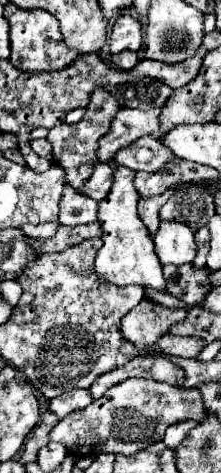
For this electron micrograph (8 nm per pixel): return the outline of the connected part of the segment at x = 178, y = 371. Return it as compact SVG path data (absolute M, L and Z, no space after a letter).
M134 357L130 363L122 365L120 369L114 369L112 373L104 373L104 377L98 377L90 387L90 395L98 399L110 387L126 381L128 377L142 377L142 379L152 379L152 381L170 383L170 385L184 383L182 367L168 361L166 357Z

